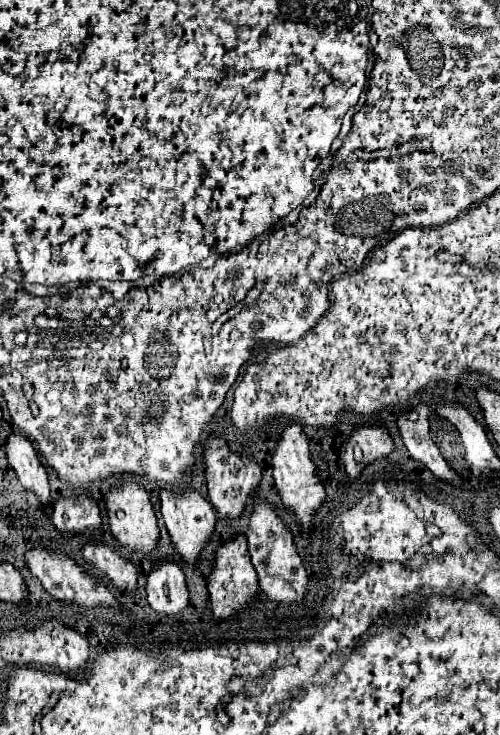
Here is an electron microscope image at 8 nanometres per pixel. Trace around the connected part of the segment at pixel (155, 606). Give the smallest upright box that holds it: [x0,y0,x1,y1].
[147,563,189,617]

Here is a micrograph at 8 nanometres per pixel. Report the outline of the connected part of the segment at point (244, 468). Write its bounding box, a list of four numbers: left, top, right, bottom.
[205,437,261,519]

